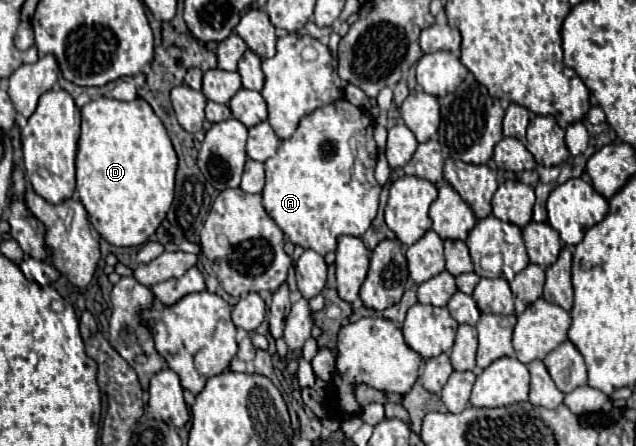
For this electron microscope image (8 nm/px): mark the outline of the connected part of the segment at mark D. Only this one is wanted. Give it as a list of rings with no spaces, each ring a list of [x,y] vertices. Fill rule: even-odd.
[[[97,98],[81,108],[81,138],[76,156],[76,192],[87,208],[89,222],[101,238],[113,246],[141,246],[155,234],[172,205],[177,172],[177,154],[163,122],[143,100],[121,102],[115,98]]]

